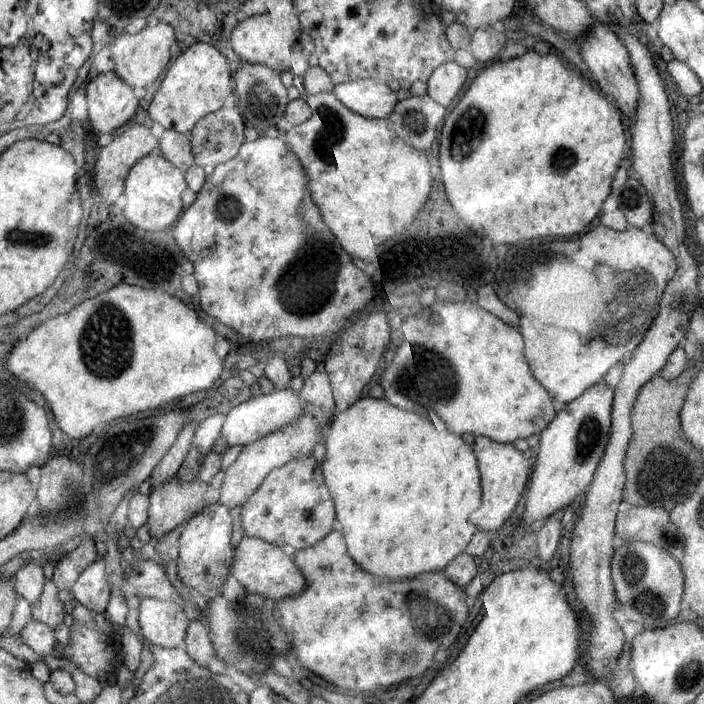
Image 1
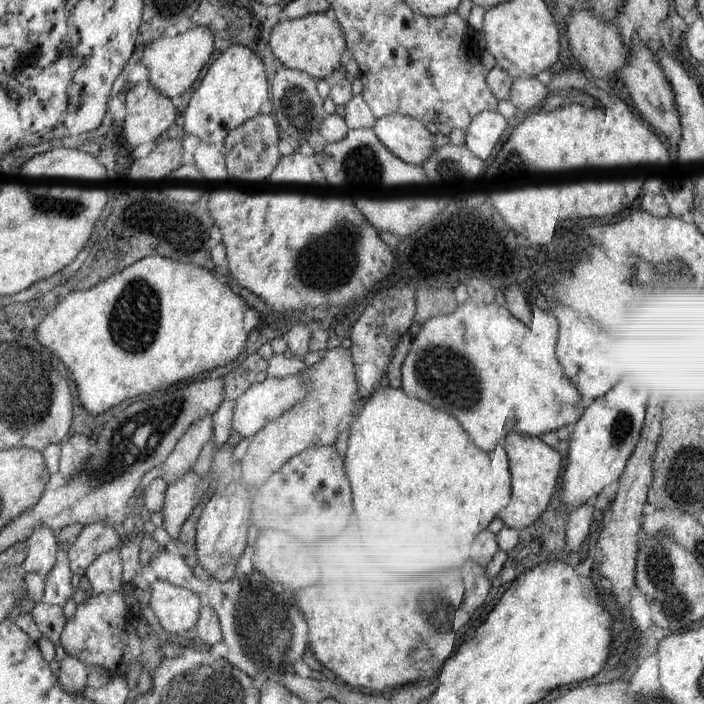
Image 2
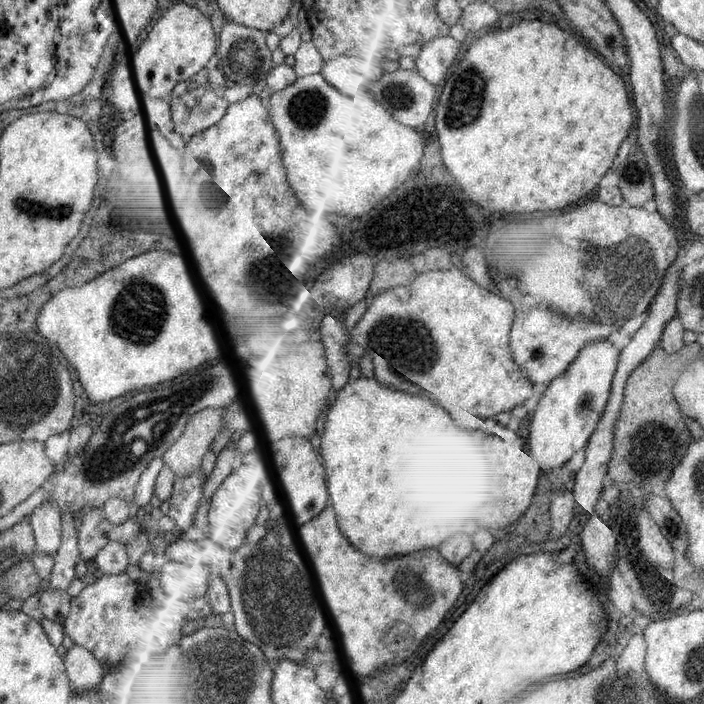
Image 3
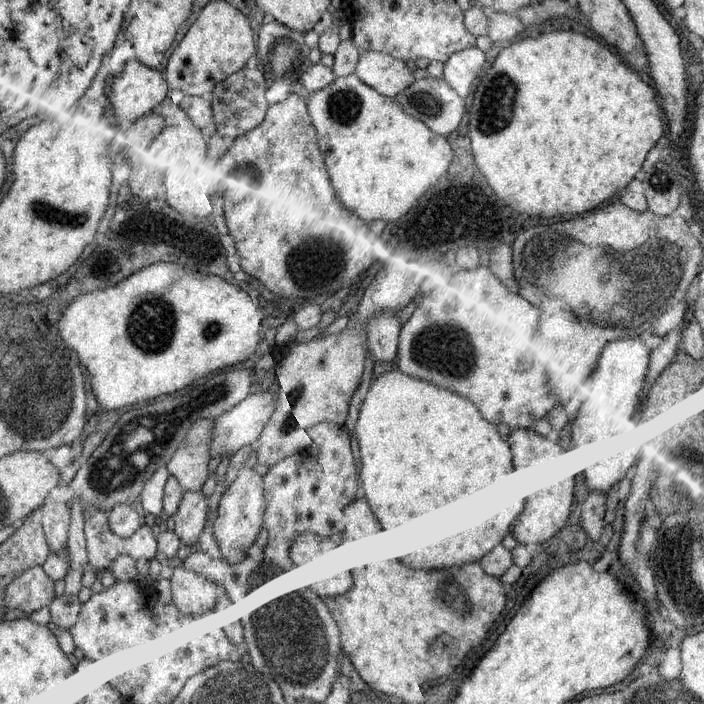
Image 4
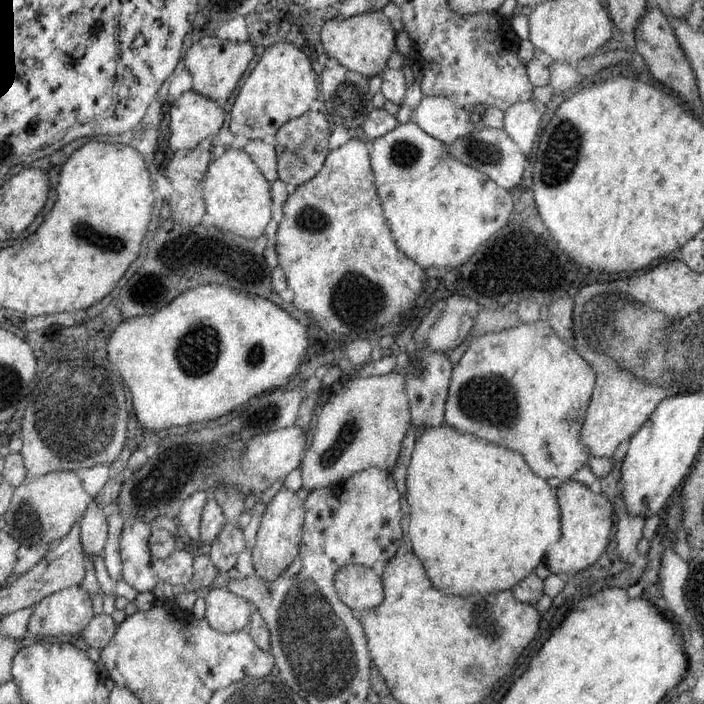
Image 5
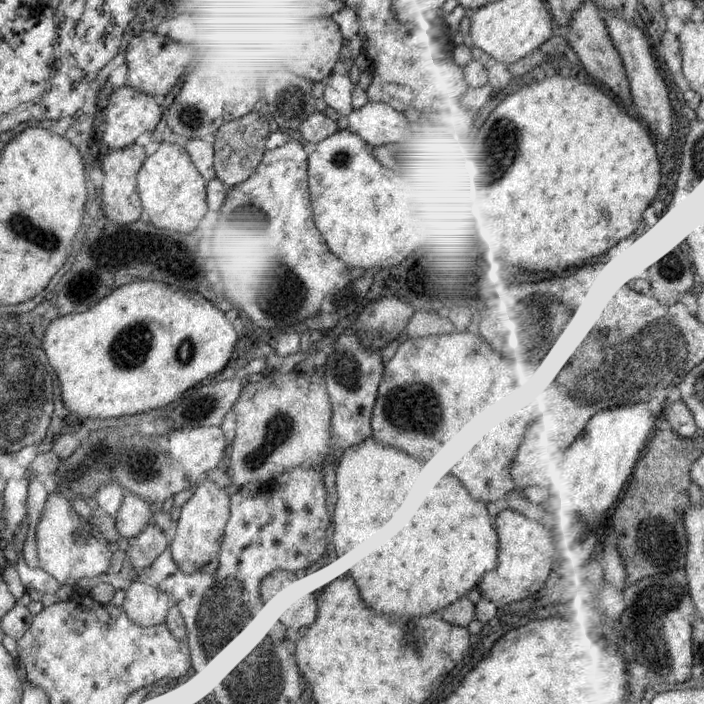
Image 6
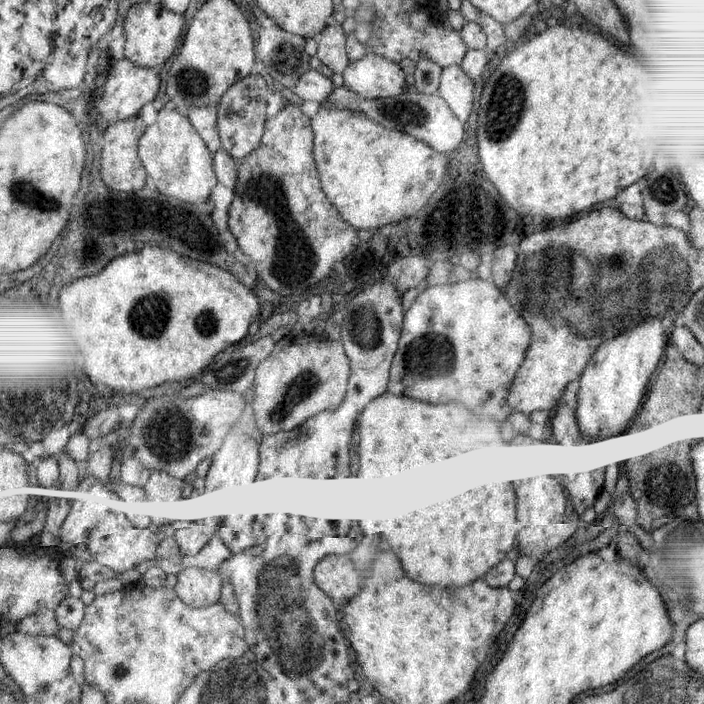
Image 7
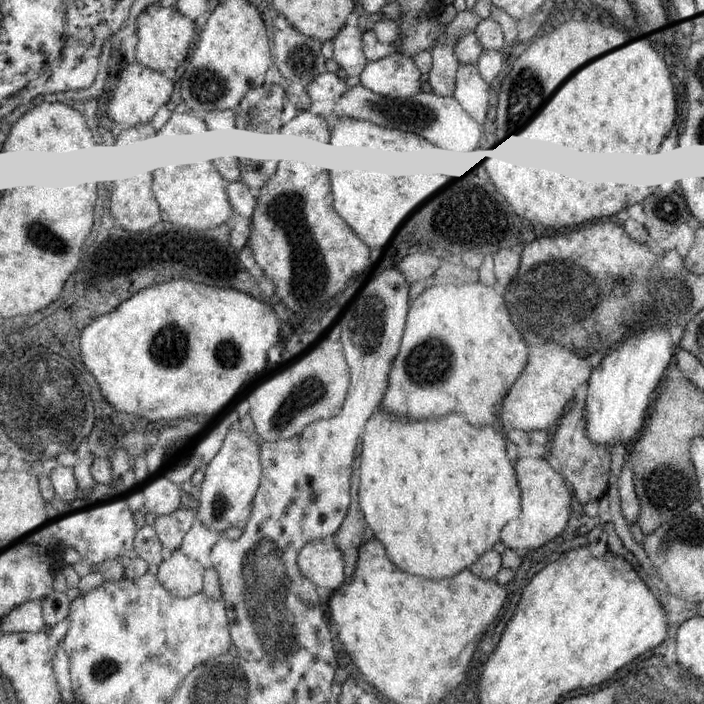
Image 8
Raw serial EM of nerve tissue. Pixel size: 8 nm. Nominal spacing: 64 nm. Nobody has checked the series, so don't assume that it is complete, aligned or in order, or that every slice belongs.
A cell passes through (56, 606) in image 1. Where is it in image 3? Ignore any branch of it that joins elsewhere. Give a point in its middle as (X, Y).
(65, 573)

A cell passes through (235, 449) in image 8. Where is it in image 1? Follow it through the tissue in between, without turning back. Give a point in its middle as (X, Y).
(206, 545)

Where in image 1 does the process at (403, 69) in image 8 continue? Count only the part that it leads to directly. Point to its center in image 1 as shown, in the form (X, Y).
(368, 98)

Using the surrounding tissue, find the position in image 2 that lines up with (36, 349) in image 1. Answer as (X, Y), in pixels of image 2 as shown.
(60, 324)

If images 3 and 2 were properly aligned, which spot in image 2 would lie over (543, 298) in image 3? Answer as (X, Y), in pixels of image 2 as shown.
(585, 314)

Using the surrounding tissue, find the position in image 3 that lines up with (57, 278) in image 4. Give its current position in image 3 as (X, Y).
(39, 273)

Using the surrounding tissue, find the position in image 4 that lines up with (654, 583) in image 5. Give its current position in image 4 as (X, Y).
(621, 551)

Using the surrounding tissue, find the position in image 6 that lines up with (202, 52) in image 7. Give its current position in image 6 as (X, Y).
(206, 88)

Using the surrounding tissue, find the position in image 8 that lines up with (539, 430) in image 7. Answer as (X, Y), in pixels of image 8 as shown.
(544, 449)

